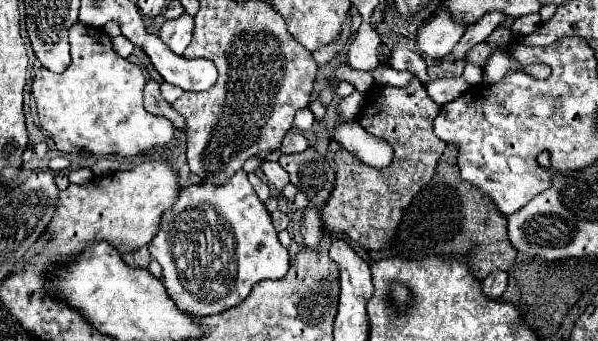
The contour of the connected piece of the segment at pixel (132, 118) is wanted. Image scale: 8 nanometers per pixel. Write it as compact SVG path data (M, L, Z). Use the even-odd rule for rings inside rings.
M76 22L70 26L70 54L72 64L66 72L54 74L46 68L36 70L32 82L32 100L36 106L36 116L40 128L48 130L56 148L64 154L92 154L92 156L136 156L156 146L164 146L174 138L176 128L170 120L162 116L154 116L144 110L142 90L146 86L146 78L136 64L130 64L126 58L118 56L112 48L112 40L104 28L84 26Z

